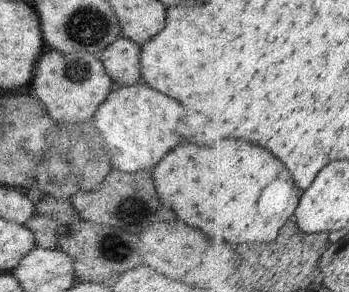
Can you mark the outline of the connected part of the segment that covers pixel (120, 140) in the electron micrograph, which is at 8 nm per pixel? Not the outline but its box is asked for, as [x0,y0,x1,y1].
[93,81,184,173]

